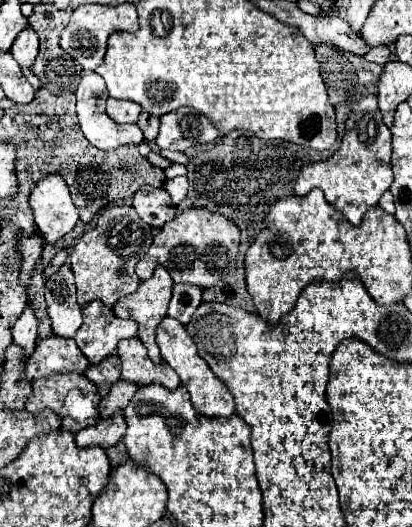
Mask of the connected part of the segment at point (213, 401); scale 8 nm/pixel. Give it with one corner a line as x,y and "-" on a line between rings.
165,317
157,327
157,345
161,349
163,361
169,363
177,371
177,375
181,377
181,383
187,387
191,401
193,401
193,407
199,413
203,413
207,417
229,417
231,413
235,413
235,401
233,401
231,391
223,385
223,381
209,369
207,361
199,355
197,345
193,343
185,325
181,325
173,317

